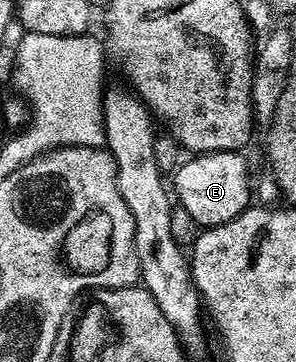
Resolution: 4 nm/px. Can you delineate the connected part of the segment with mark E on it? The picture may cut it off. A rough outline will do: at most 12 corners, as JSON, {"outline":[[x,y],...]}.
{"outline":[[239,151],[180,162],[173,195],[200,228],[253,199]]}

